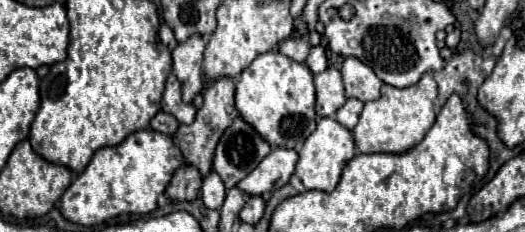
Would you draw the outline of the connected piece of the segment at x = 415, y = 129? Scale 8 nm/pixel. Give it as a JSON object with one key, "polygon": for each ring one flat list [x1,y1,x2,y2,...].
{"polygon":[[425,73,419,83,399,89,393,85,381,87,381,97,375,101,367,101,357,127,353,129,355,145,359,147,361,153,403,153,415,147,425,133,431,129,435,123,435,101,437,89,435,89,435,79,433,75]]}

